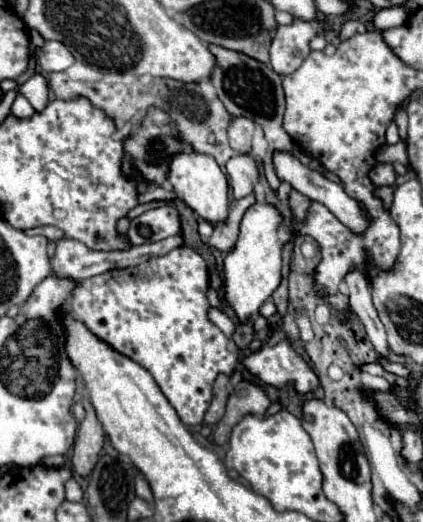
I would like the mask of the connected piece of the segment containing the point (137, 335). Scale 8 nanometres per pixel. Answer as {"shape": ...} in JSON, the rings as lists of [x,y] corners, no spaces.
{"shape":[[[182,246],[170,250],[164,256],[150,258],[148,262],[134,268],[110,270],[86,278],[76,284],[70,298],[72,316],[84,322],[98,338],[108,342],[114,350],[144,366],[154,376],[162,394],[168,398],[168,402],[174,406],[174,410],[186,426],[202,422],[204,412],[208,410],[212,400],[212,386],[216,376],[220,372],[232,374],[238,360],[236,344],[206,318],[206,312],[210,308],[206,300],[206,288],[208,270],[204,258],[194,250]]]}

